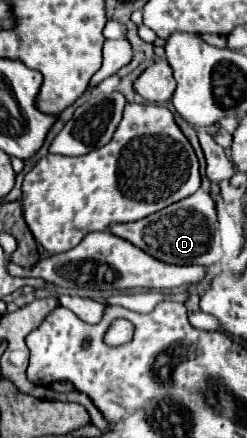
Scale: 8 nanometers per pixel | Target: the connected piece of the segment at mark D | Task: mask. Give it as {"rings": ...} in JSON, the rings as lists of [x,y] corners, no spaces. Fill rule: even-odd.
{"rings":[[[199,189],[191,197],[177,201],[141,221],[135,223],[121,223],[109,225],[109,231],[135,247],[143,249],[151,257],[169,263],[169,265],[213,265],[221,259],[221,243],[219,243],[219,229],[217,229],[217,215],[215,203],[207,191]],[[143,231],[145,231],[145,245],[143,245]],[[161,251],[161,253],[159,253]]]}

